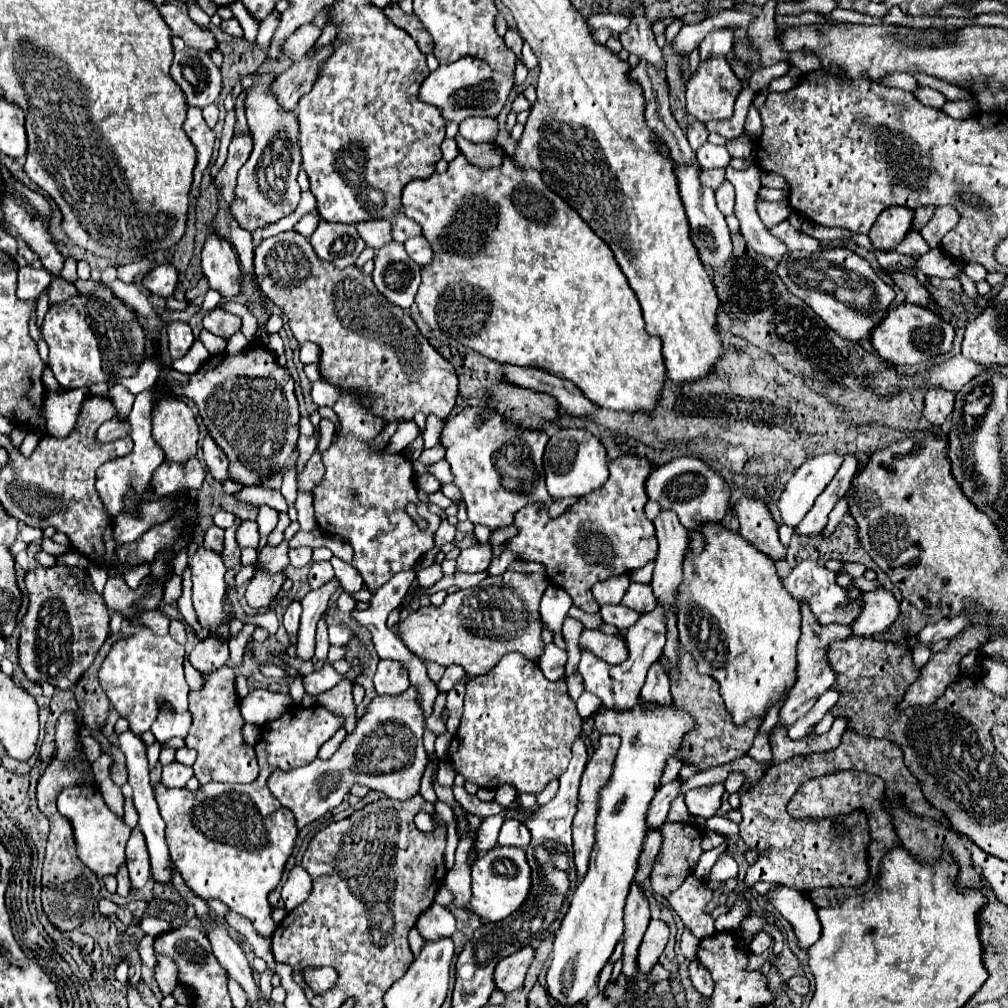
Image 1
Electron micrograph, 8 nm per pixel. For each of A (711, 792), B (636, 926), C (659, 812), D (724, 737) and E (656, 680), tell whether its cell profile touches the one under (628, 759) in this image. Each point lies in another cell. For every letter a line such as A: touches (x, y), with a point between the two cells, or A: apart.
A: apart
B: touches (624, 907)
C: touches (650, 807)
D: touches (688, 731)
E: touches (654, 702)

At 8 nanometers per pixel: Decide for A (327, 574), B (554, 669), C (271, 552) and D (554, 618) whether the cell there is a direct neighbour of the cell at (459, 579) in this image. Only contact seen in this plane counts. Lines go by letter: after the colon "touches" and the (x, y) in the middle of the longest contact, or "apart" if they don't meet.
A: apart
B: apart
C: apart
D: apart

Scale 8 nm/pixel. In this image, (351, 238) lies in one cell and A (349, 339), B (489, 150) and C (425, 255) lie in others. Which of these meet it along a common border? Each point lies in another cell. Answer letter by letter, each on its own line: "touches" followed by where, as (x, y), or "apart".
A: touches (324, 259)
B: apart
C: apart

